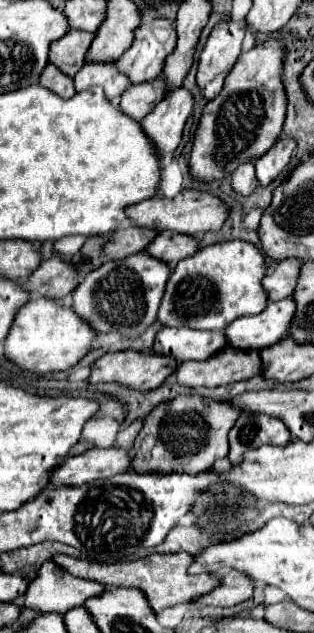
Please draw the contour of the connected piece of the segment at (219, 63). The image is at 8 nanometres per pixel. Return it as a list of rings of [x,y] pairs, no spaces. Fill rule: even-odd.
[[[224,19],[210,31],[210,37],[198,59],[196,75],[204,99],[210,101],[220,93],[224,77],[230,73],[240,55],[246,31],[248,25],[244,19],[242,21]]]

